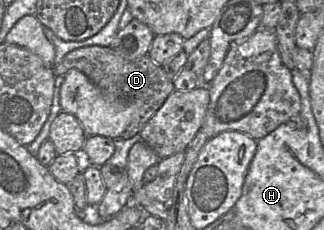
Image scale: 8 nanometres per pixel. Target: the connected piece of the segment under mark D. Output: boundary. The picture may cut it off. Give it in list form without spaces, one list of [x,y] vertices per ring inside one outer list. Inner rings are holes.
[[[97,45],[75,49],[66,54],[59,65],[54,66],[55,76],[64,76],[71,69],[82,72],[110,100],[135,103],[136,118],[122,133],[120,139],[128,140],[139,134],[146,123],[163,105],[174,91],[172,81],[166,76],[162,66],[153,62],[148,55],[135,60],[126,60],[110,47]]]

